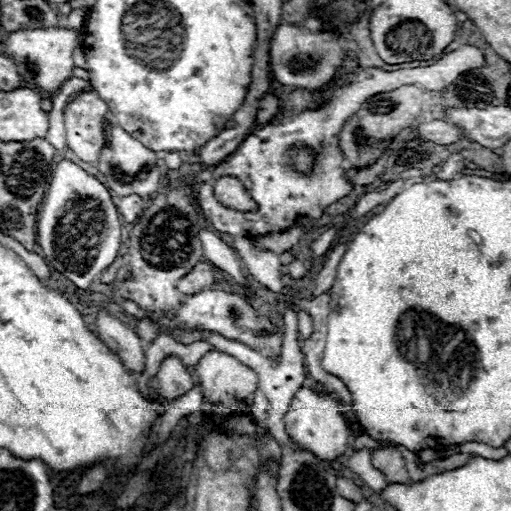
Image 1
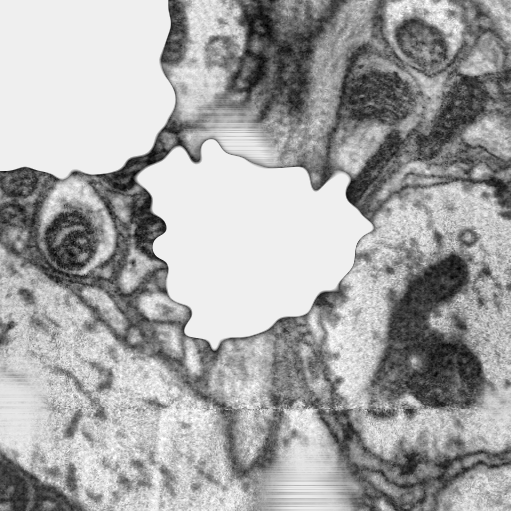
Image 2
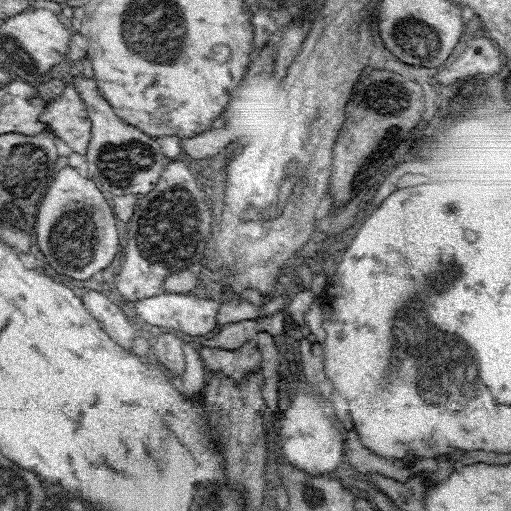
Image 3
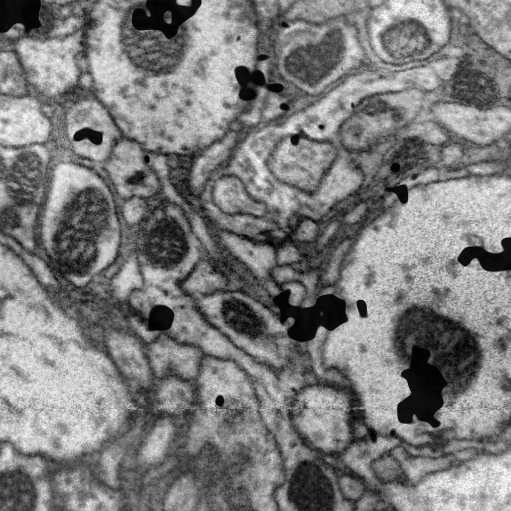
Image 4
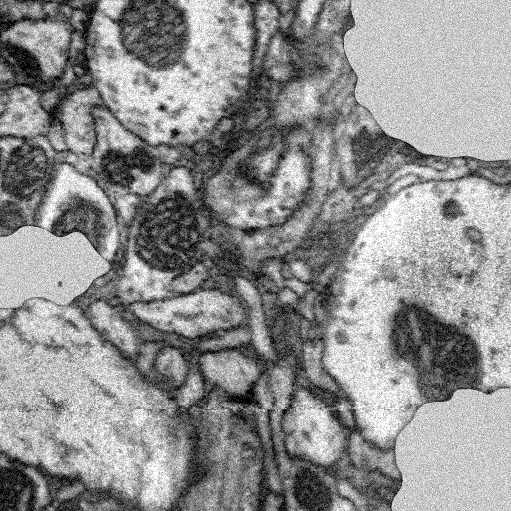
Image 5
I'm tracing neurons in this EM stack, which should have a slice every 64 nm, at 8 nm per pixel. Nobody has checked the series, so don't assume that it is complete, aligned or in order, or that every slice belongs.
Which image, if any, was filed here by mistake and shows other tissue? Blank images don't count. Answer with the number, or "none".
none

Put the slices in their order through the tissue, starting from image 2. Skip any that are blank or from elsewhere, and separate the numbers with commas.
2, 3, 5, 1, 4

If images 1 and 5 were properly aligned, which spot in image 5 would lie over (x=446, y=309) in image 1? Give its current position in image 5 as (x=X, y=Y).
(x=446, y=309)

